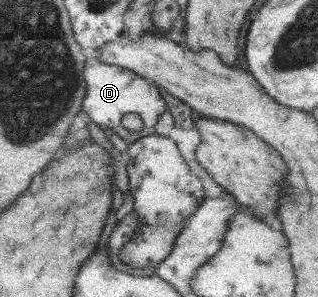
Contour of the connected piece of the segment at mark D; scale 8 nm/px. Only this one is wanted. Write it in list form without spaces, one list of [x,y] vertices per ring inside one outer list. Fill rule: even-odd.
[[[98,54],[84,64],[84,80],[86,80],[86,98],[82,104],[82,111],[91,122],[117,133],[127,144],[135,143],[143,136],[157,132],[156,125],[162,114],[166,113],[167,106],[159,88],[152,88],[149,80],[140,77],[133,70],[103,63]],[[130,113],[140,116],[144,124],[140,131],[128,130],[122,126],[122,118]]]

